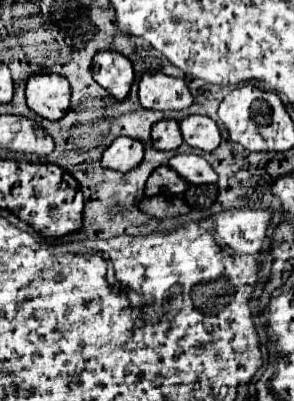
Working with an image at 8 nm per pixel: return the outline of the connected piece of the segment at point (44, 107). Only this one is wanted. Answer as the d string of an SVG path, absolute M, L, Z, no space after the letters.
M33 74L27 80L27 106L47 118L61 120L69 110L69 80L59 74Z

